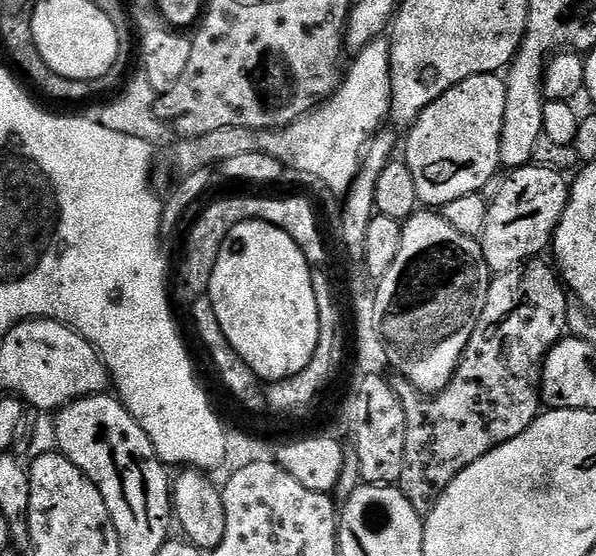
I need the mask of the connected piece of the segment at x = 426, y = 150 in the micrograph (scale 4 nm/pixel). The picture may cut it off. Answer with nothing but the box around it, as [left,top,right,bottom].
[405,74,506,208]

